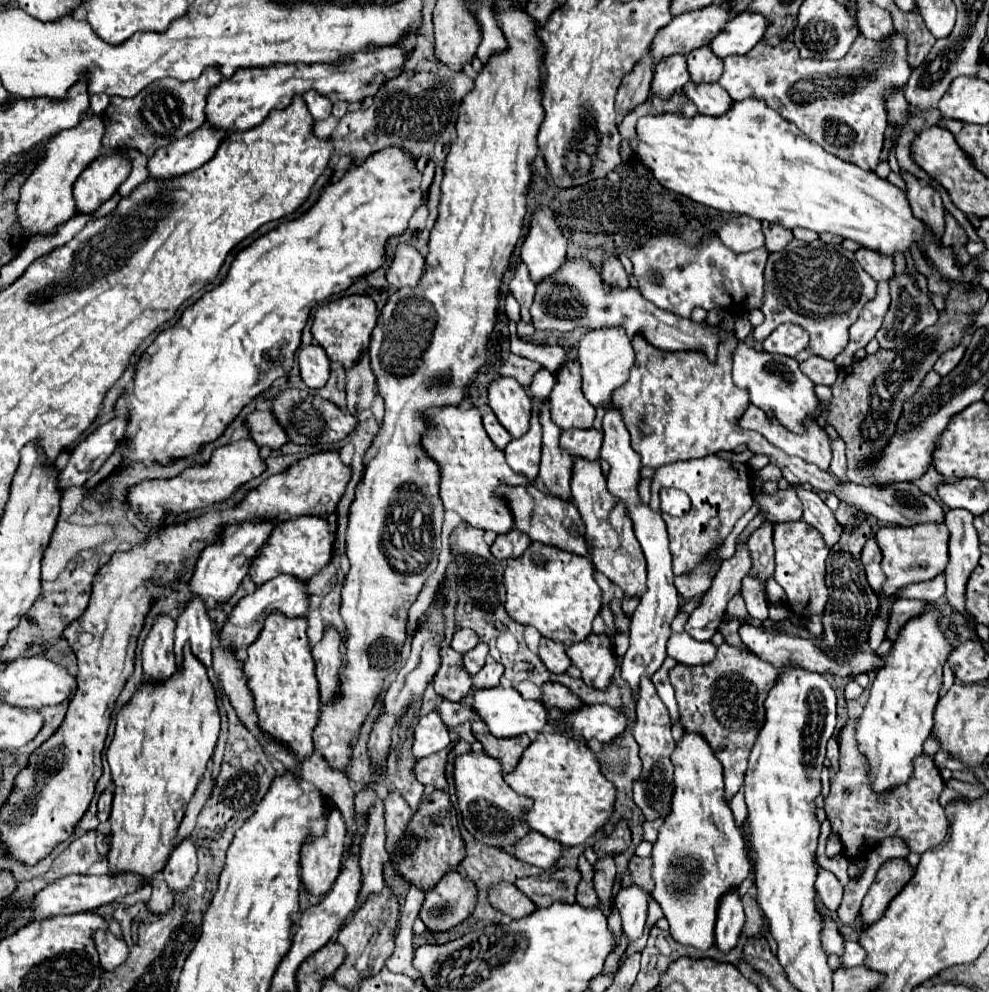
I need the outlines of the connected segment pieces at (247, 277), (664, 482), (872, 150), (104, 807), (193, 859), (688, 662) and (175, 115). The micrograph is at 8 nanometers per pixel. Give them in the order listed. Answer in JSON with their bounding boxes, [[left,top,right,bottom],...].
[[59,148,423,490],[649,454,753,576],[719,34,911,170],[97,790,113,822],[163,840,197,894],[667,632,717,666],[103,68,223,156]]

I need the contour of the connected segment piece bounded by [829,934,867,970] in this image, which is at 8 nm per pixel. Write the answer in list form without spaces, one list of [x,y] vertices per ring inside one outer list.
[[[847,934],[847,942],[845,942],[845,952],[843,956],[829,956],[829,966],[839,968],[839,966],[847,966],[847,968],[853,968],[853,966],[859,966],[863,964],[867,958],[867,952],[861,944],[857,944],[857,940],[853,940],[849,934]]]

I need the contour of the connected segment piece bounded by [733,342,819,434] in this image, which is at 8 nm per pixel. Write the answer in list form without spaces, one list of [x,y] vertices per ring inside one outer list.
[[[739,342],[737,350],[733,352],[733,382],[739,388],[749,390],[751,404],[759,406],[767,414],[771,412],[791,432],[807,432],[805,420],[813,420],[813,414],[819,408],[815,384],[811,384],[811,380],[799,372],[799,362],[795,358],[755,350],[745,342]]]

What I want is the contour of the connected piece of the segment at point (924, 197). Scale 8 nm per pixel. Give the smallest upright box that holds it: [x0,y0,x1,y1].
[899,172,945,236]

